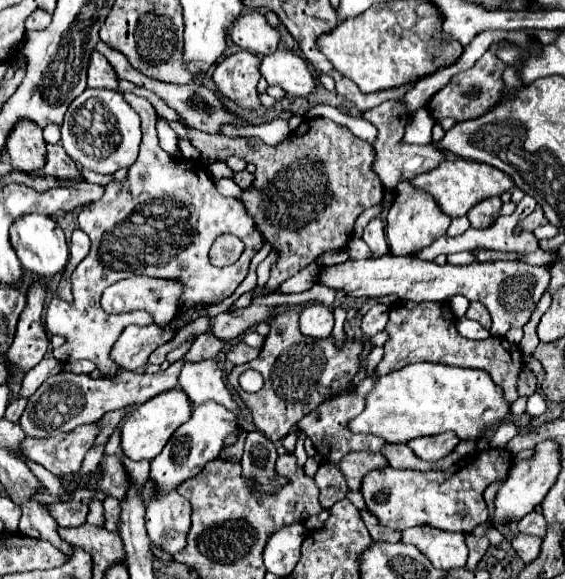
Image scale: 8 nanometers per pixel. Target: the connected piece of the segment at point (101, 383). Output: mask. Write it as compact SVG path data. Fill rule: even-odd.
M211 332L201 334L189 348L189 352L173 362L167 370L159 370L157 374L137 374L131 370L121 370L113 378L89 378L85 374L71 374L71 372L61 372L51 378L47 378L39 390L29 398L29 404L19 420L23 432L31 438L47 438L53 434L69 432L81 424L97 422L105 412L119 410L125 406L139 406L153 398L155 394L161 394L165 390L173 390L177 386L179 372L183 364L195 364L203 360L213 360L221 350L225 348L225 340L213 336Z

